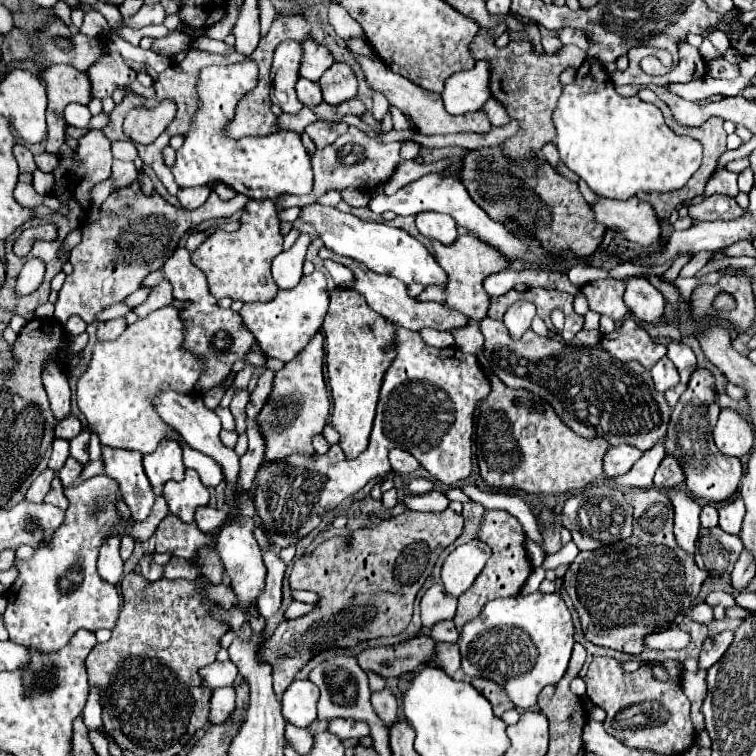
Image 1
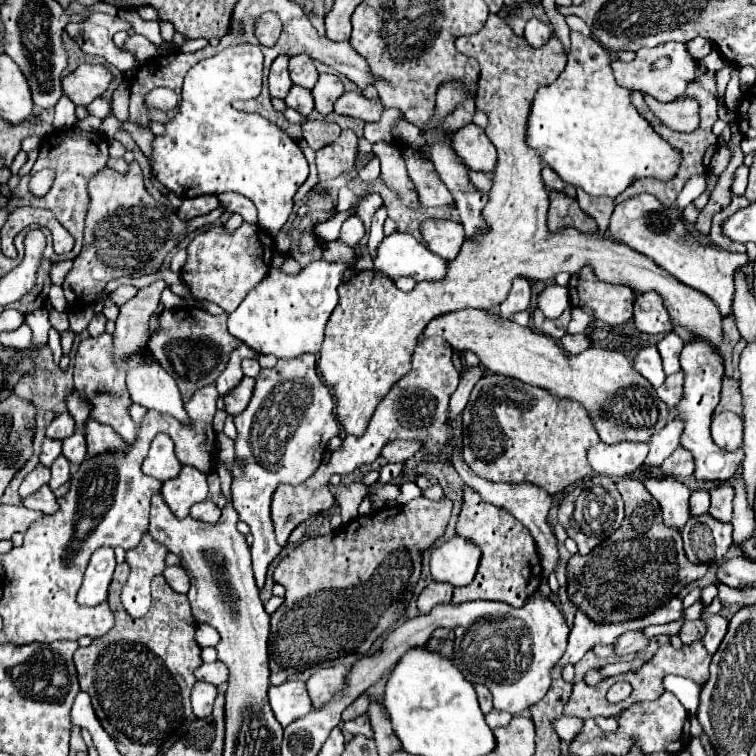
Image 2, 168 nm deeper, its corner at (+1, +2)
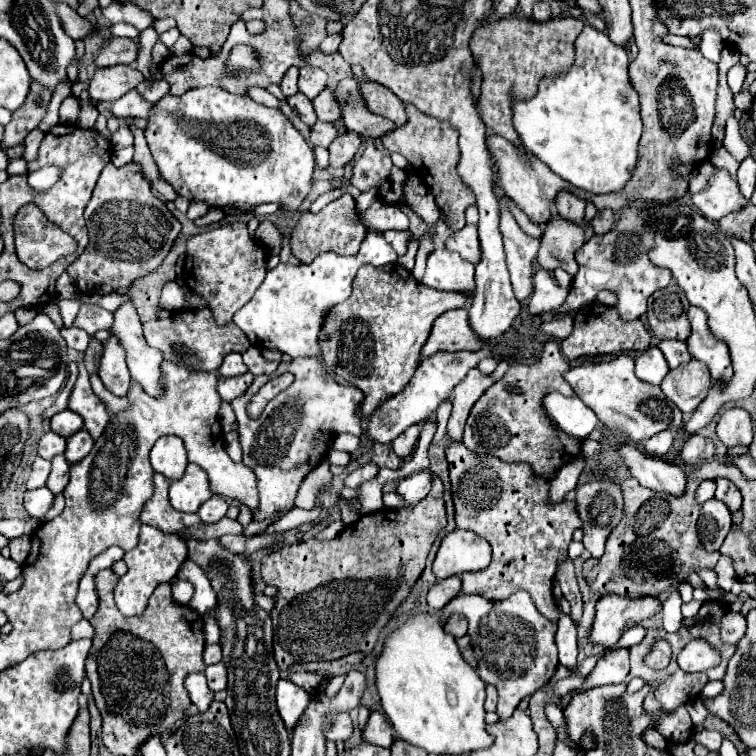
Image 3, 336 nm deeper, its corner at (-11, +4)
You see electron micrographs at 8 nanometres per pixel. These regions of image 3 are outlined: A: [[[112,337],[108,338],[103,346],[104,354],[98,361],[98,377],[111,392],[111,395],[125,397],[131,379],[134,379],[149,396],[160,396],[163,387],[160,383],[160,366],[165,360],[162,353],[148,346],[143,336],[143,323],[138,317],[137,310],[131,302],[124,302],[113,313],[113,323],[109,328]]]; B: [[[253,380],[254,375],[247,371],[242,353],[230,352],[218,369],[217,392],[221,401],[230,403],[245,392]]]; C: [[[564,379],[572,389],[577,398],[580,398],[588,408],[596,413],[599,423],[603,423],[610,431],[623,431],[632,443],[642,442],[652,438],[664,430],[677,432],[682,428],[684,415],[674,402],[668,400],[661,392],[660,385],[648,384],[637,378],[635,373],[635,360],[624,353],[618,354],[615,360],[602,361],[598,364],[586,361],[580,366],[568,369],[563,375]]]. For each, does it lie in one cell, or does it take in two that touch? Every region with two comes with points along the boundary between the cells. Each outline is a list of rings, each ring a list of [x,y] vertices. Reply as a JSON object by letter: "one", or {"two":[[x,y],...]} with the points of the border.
{"A":{"two":[[112,337],[116,339],[124,352],[124,359],[131,378]]},"B":{"two":[[247,371],[233,376],[218,374]]},"C":"one"}

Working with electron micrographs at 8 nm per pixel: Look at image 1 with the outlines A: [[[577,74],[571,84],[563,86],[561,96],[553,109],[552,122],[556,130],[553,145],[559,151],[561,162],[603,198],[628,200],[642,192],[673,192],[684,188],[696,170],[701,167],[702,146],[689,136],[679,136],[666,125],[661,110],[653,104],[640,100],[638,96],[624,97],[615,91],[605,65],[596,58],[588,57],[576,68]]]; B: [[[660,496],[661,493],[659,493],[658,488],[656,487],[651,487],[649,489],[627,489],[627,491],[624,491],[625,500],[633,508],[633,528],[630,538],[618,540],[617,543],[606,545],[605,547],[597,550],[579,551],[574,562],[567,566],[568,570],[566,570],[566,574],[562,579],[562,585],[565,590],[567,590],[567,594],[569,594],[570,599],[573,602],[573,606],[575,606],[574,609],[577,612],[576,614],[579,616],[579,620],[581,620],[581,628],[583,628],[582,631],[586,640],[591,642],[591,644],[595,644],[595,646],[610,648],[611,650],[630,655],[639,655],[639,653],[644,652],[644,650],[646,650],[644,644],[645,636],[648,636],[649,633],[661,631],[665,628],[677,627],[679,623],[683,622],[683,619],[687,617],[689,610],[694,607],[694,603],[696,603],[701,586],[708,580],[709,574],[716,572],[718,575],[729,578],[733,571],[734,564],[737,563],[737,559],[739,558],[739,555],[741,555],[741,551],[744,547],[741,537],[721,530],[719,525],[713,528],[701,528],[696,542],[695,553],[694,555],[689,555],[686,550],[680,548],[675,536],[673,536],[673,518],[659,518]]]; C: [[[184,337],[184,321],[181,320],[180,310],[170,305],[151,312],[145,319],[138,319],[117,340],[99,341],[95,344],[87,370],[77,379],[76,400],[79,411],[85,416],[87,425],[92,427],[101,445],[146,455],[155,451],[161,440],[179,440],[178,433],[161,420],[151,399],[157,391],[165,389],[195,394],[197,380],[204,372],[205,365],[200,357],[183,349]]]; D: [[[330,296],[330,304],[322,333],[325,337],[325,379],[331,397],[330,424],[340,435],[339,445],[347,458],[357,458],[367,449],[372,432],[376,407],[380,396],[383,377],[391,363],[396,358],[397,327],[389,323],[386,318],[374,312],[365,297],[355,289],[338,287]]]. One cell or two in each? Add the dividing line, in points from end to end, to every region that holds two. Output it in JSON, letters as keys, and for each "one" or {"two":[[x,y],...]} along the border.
{"A":"one","B":{"two":[[694,555],[694,562],[708,574]]},"C":"one","D":"one"}

